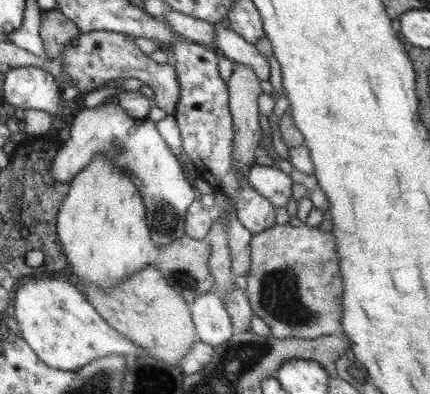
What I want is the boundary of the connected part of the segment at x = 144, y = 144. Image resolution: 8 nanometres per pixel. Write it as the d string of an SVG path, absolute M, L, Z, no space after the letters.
M105 100L95 108L83 109L72 120L69 138L61 141L49 174L55 182L71 182L98 154L104 154L104 158L123 171L136 186L145 209L144 219L151 240L157 248L184 235L187 207L199 193L161 138L155 122L148 118L131 118L111 100Z

